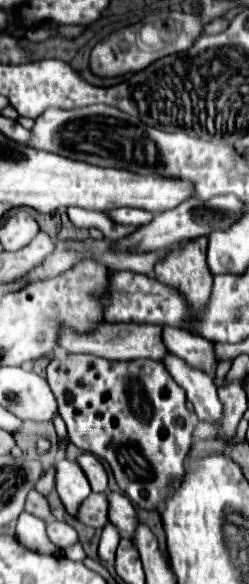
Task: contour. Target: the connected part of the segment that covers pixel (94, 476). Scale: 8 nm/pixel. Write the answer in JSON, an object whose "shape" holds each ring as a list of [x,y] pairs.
{"shape":[[[81,454],[77,458],[77,462],[83,468],[85,476],[89,478],[91,490],[93,492],[107,492],[107,472],[105,472],[103,464],[93,454]]]}

